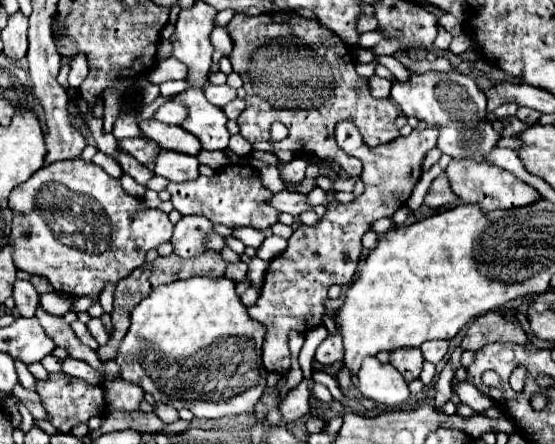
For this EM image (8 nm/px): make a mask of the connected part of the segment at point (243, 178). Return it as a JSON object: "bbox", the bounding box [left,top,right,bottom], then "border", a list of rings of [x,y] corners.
{"bbox":[166,163,278,231],"border":[[[230,163],[212,177],[198,177],[190,183],[168,183],[166,189],[172,195],[174,209],[182,215],[202,215],[212,223],[222,223],[226,227],[252,227],[260,231],[270,229],[278,221],[278,211],[266,203],[270,191],[262,185],[258,171],[248,163]]]}

